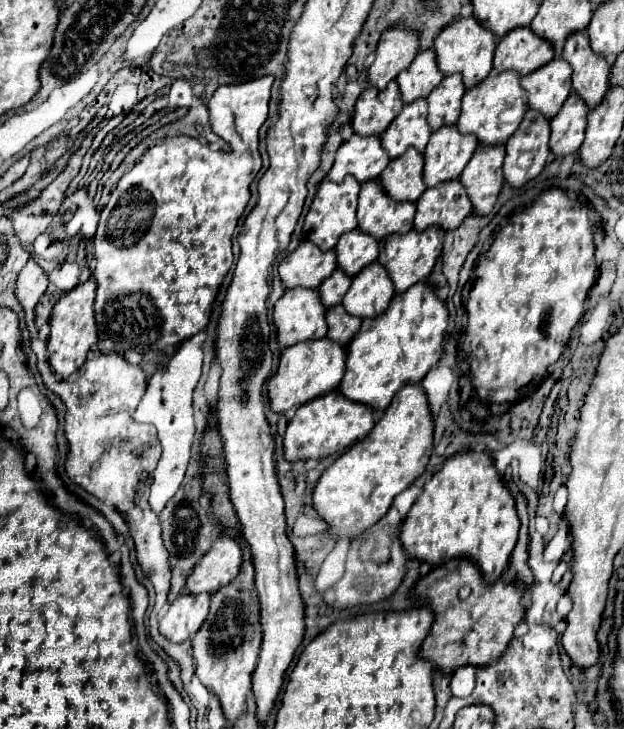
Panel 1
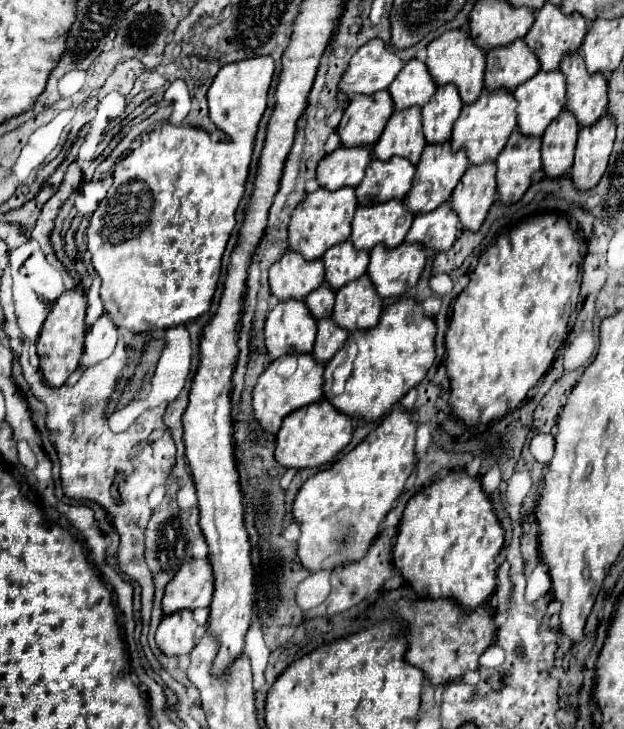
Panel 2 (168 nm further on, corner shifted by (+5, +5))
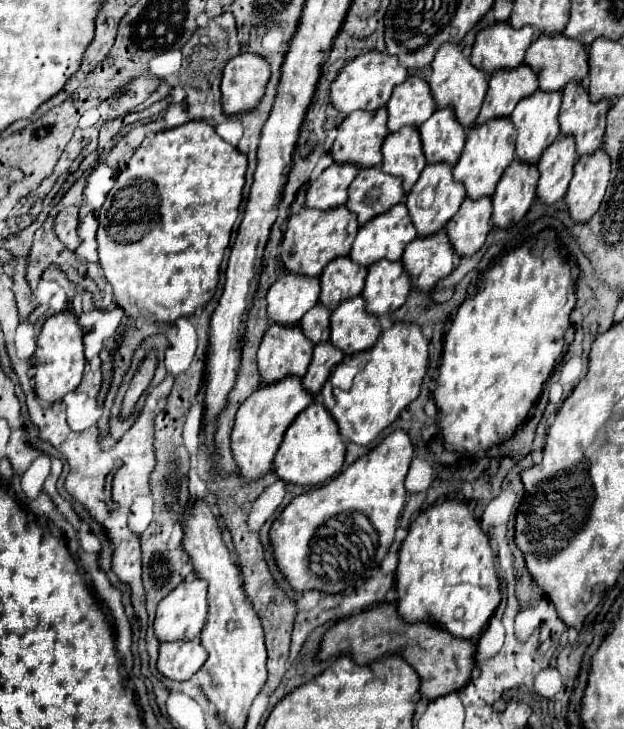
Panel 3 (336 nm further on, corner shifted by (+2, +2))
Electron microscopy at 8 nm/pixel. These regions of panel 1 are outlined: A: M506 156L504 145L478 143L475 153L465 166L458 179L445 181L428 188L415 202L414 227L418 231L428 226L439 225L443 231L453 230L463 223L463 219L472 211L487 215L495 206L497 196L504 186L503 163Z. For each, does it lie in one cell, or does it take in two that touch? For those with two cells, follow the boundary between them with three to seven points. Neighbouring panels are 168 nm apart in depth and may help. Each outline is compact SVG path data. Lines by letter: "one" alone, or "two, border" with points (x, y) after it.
A: two, border (457, 179), (464, 185), (473, 210)

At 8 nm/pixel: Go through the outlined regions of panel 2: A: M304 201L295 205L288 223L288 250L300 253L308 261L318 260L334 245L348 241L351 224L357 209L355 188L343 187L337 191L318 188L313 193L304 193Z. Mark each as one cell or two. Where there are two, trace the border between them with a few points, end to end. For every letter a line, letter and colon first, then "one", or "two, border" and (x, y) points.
A: one

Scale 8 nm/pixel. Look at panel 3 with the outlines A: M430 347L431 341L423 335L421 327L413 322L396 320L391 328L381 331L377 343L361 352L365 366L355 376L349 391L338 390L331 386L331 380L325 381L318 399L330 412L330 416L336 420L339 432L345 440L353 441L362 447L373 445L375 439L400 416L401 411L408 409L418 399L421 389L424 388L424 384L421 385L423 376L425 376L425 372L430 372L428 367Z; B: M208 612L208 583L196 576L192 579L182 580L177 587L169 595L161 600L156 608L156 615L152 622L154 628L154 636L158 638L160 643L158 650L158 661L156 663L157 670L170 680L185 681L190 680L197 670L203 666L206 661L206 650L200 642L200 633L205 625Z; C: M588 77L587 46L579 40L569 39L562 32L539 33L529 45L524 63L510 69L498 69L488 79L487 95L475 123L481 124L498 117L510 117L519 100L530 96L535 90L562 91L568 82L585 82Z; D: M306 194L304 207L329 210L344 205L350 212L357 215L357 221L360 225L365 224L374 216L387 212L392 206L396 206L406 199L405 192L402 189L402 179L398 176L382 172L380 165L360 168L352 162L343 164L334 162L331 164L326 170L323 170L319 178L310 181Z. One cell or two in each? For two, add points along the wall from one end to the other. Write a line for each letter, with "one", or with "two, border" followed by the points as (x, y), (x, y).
A: one
B: two, border (198, 638), (176, 639), (173, 642), (160, 643)
C: two, border (523, 63), (536, 74), (539, 88)
D: two, border (360, 168), (348, 188), (348, 198), (344, 204)

